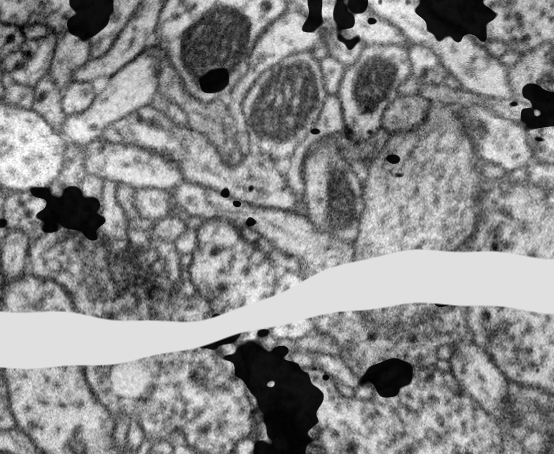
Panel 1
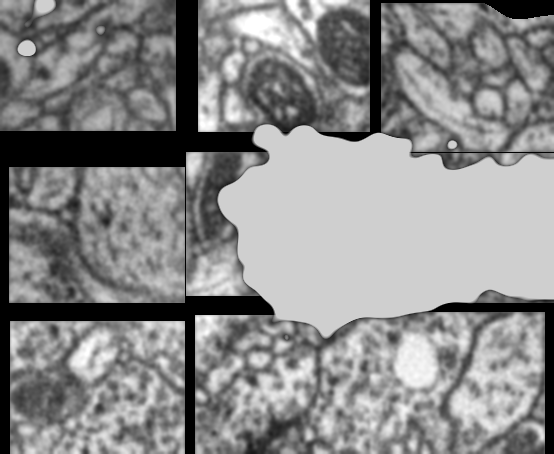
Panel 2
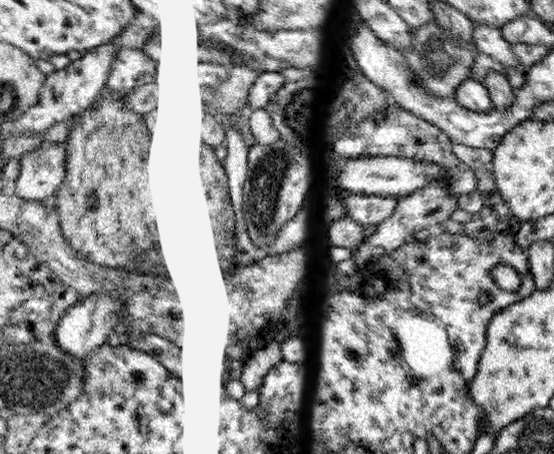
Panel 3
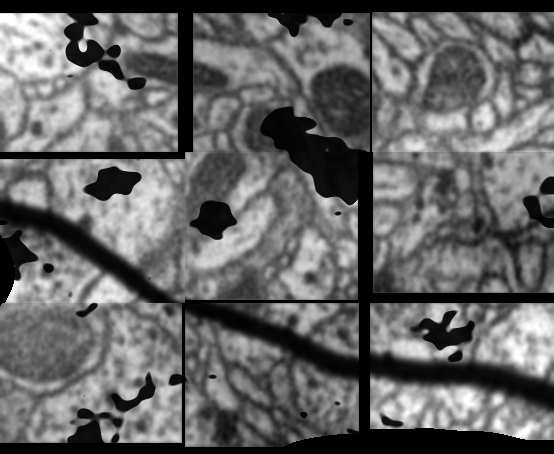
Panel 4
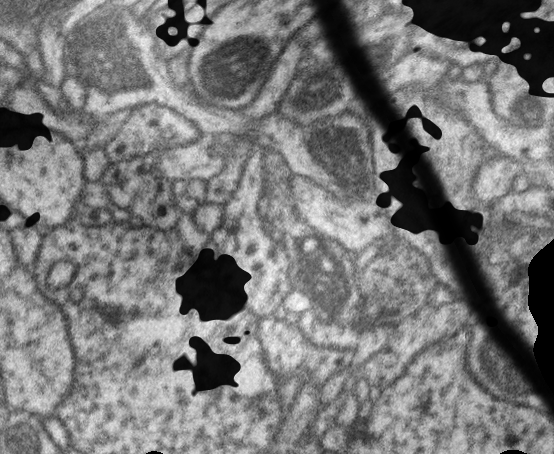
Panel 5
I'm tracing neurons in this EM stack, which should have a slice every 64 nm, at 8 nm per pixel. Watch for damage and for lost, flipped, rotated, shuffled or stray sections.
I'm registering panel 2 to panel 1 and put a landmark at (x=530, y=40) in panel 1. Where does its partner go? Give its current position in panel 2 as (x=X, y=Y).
(x=14, y=26)

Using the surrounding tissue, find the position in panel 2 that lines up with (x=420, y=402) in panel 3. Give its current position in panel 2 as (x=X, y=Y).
(x=406, y=413)

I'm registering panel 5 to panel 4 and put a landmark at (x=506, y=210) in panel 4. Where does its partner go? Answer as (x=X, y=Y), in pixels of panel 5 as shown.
(x=55, y=203)

